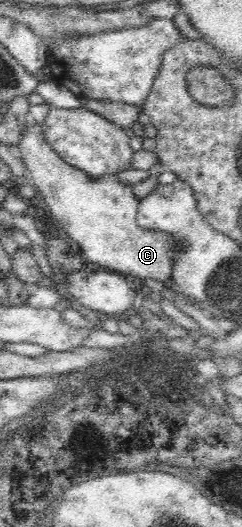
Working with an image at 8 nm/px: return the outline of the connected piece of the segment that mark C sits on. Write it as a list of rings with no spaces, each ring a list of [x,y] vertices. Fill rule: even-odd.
[[[38,124],[29,125],[19,143],[21,158],[24,161],[26,169],[31,174],[31,184],[41,193],[47,209],[51,211],[50,222],[61,231],[67,233],[79,247],[81,247],[82,256],[91,263],[97,263],[105,269],[119,274],[127,274],[141,279],[157,280],[165,284],[170,281],[171,270],[174,259],[178,254],[176,247],[178,241],[172,238],[172,235],[161,233],[160,231],[141,229],[136,222],[136,213],[141,199],[134,196],[131,185],[122,184],[116,174],[103,175],[101,179],[92,179],[84,171],[67,165],[51,149],[43,135],[43,129]]]

